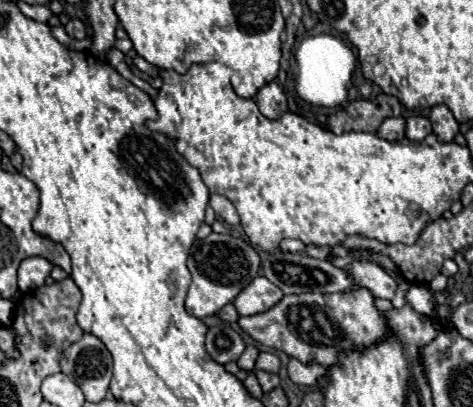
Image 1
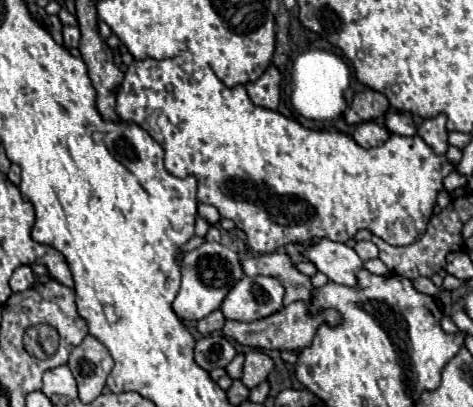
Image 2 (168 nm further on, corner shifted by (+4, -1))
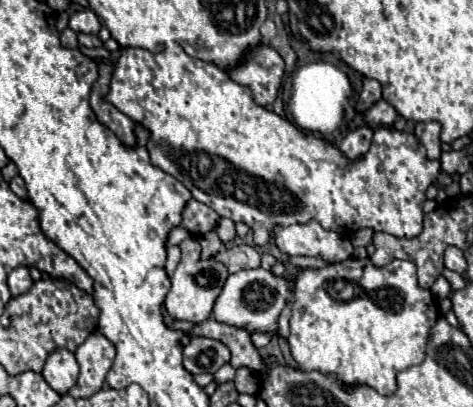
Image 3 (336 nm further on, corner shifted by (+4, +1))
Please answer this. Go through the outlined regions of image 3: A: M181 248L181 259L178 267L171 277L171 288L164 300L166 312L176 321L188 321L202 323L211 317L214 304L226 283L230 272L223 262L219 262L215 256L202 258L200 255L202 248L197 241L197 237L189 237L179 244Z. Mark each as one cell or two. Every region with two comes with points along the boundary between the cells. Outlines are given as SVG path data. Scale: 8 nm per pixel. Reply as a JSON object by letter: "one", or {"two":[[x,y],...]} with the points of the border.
{"A":"one"}

